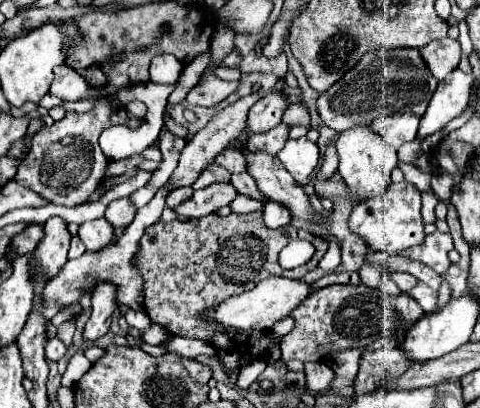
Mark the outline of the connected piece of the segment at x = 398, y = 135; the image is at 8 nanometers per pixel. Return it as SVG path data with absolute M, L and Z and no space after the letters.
M396 113L396 115L390 115L390 117L376 119L372 123L372 127L374 127L376 133L382 135L382 139L388 145L394 145L398 149L402 143L414 141L418 121L420 121L420 117L414 115L414 113Z

